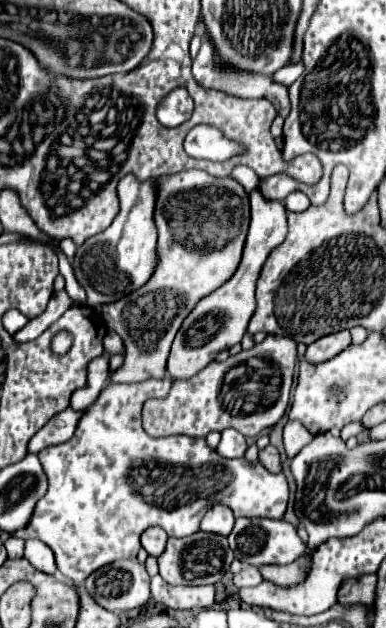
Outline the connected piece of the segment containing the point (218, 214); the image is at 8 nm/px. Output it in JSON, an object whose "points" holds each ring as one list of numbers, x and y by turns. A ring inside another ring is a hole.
{"points":[[186,170,160,178,156,202,158,226,158,266,142,290,126,294,126,298,100,306,100,314,108,328,124,340,124,364,112,374,112,382,142,382,148,378,164,378,166,358,172,340,196,306,196,302,236,272,250,224,248,194,234,178,214,178,204,170]]}

